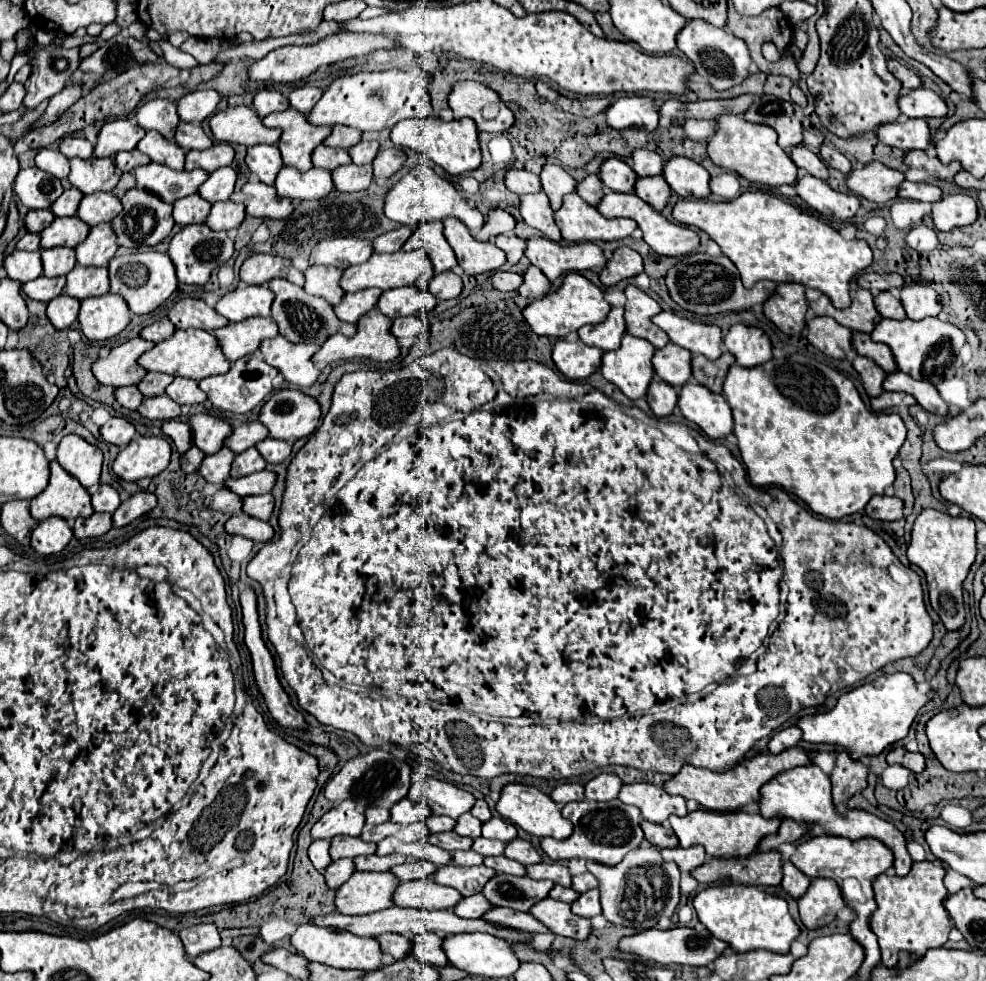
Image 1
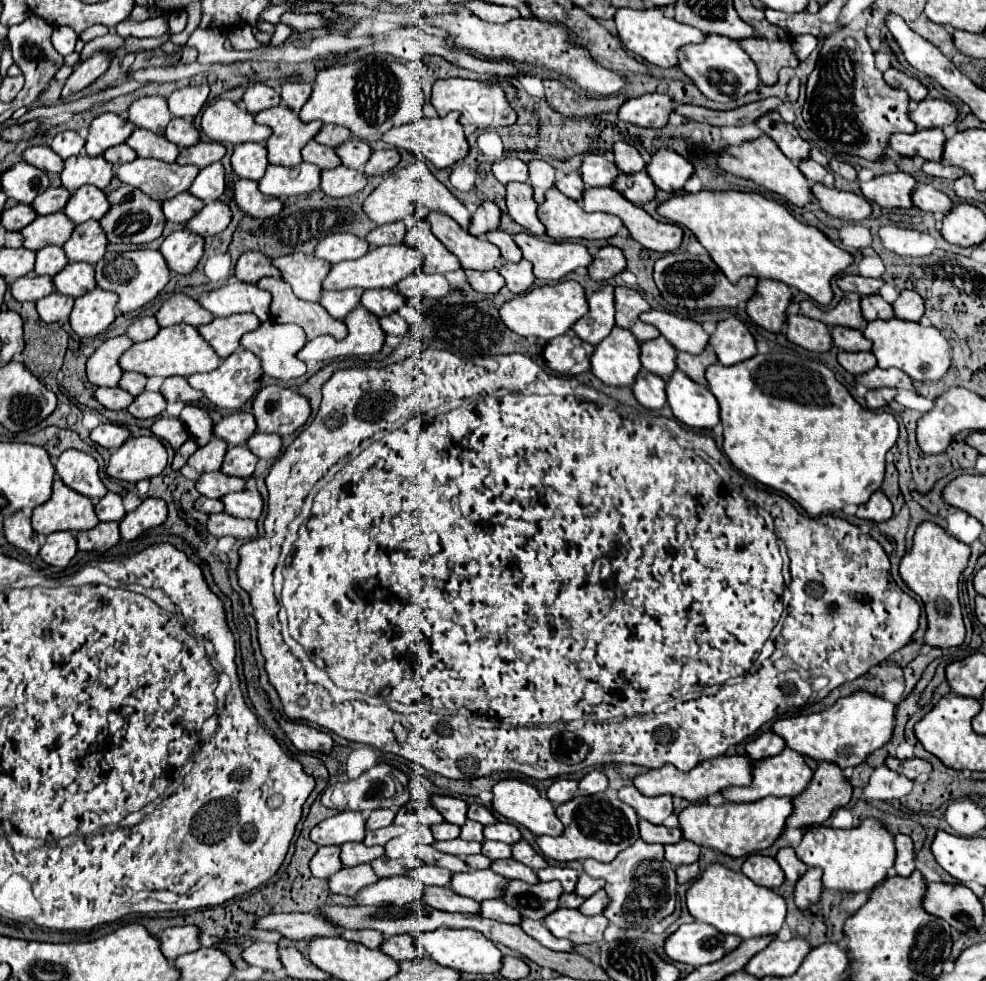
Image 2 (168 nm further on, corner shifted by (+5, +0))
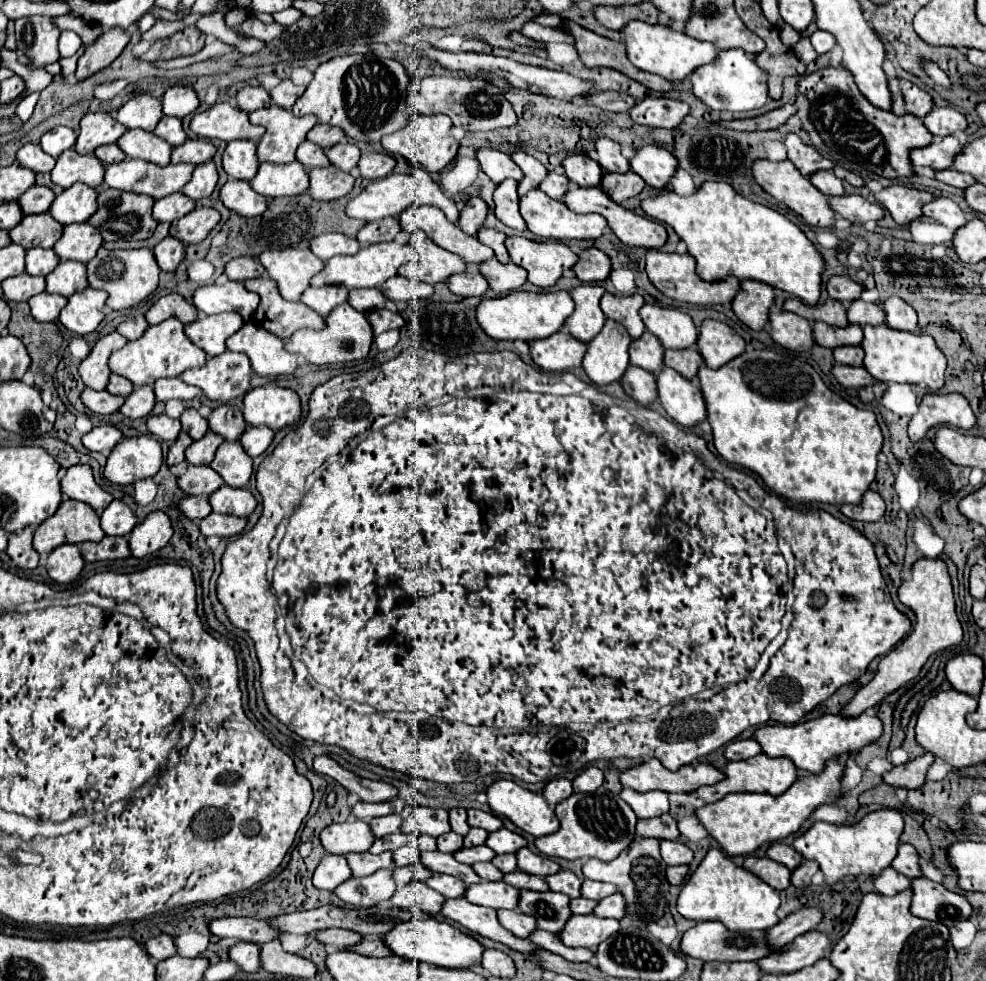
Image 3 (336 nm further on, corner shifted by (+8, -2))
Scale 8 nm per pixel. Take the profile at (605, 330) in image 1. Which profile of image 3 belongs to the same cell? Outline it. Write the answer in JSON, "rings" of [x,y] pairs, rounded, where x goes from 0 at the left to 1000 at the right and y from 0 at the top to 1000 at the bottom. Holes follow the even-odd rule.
{"rings":[[[586,291],[578,297],[580,307],[584,311],[582,319],[574,325],[574,335],[588,348],[596,350],[602,341],[613,333],[613,319],[609,315],[609,303],[613,301],[613,293],[609,291]]]}

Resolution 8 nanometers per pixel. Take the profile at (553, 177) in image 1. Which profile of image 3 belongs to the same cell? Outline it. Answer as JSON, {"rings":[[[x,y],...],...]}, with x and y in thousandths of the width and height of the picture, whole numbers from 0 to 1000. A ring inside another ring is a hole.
{"rings":[[[521,154],[517,160],[531,176],[531,180],[525,185],[525,199],[533,199],[538,193],[544,193],[548,189],[548,185],[556,178],[554,170],[531,154]]]}

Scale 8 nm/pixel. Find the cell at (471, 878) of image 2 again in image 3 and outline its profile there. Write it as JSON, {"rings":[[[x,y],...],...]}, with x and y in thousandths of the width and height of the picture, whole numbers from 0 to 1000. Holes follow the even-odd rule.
{"rings":[[[489,898],[485,902],[475,904],[473,916],[481,923],[491,923],[499,927],[523,927],[527,918],[527,908],[513,902],[511,898],[503,898],[503,900]]]}

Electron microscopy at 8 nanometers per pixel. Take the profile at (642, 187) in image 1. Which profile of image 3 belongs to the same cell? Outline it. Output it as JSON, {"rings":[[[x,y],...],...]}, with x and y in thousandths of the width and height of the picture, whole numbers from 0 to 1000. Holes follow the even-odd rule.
{"rings":[[[613,176],[609,191],[615,199],[619,199],[621,205],[633,207],[635,203],[647,199],[653,193],[653,185],[643,176]]]}

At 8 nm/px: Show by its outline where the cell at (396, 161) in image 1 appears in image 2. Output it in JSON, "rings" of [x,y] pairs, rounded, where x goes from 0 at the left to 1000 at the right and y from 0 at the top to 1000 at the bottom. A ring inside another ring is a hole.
{"rings":[[[401,152],[395,154],[378,154],[376,162],[370,166],[370,178],[390,178],[405,166],[405,156]]]}

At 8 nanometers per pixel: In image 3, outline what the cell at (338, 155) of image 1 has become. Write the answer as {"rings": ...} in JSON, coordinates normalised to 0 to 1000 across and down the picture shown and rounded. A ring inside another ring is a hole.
{"rings":[[[306,144],[302,148],[302,154],[300,154],[300,162],[310,170],[310,172],[318,172],[318,170],[331,170],[335,168],[331,156],[327,150],[318,148],[316,144]]]}

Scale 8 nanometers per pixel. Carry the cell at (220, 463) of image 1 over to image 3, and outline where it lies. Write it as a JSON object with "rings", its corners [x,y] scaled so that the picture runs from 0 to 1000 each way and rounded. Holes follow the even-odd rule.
{"rings":[[[211,439],[203,450],[197,450],[191,456],[189,470],[195,472],[195,474],[213,474],[215,468],[217,468],[217,462],[219,462],[219,458],[223,456],[225,450],[227,450],[227,445]]]}

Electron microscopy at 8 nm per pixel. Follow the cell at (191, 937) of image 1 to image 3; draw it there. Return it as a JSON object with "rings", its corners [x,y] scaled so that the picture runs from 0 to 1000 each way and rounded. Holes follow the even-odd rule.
{"rings":[[[162,953],[162,955],[150,957],[146,961],[146,967],[158,980],[164,980],[164,978],[170,978],[170,976],[178,973],[178,963],[176,963],[176,957],[172,953]]]}

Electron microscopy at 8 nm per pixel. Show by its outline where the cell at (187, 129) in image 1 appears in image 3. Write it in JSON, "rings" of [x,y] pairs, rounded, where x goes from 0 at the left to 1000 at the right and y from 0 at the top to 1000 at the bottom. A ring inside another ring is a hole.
{"rings":[[[164,119],[154,136],[164,140],[166,144],[170,144],[174,150],[189,144],[189,136],[187,136],[185,123],[181,119]]]}

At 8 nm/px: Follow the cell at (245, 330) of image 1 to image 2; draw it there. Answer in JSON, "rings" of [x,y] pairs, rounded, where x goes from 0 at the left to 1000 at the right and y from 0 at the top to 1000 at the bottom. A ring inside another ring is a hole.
{"rings":[[[242,319],[238,323],[216,325],[212,331],[204,331],[204,344],[218,356],[218,360],[228,366],[244,354],[244,344],[257,335],[263,335],[265,327],[257,319]]]}

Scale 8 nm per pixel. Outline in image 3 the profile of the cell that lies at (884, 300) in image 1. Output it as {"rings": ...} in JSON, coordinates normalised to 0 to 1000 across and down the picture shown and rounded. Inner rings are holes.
{"rings":[[[868,305],[860,309],[858,313],[860,329],[868,329],[872,333],[876,331],[895,331],[897,329],[897,315],[890,309],[878,309],[874,305]]]}

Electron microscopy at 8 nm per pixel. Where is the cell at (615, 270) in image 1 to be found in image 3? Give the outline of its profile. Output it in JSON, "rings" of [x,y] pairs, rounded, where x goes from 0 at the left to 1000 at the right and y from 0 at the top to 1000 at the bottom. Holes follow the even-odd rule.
{"rings":[[[598,252],[598,254],[592,254],[586,260],[586,266],[580,272],[580,276],[584,278],[584,282],[588,286],[602,288],[602,286],[613,286],[619,280],[621,268],[619,268],[619,264],[617,264],[615,258],[611,258],[604,252]]]}

